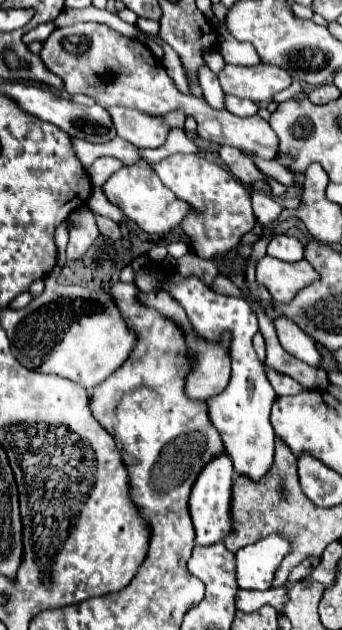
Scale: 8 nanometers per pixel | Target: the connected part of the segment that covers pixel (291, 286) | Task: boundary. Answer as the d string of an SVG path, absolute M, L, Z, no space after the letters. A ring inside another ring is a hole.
M263 256L255 268L257 286L267 286L269 294L277 302L293 300L293 296L301 288L309 286L317 278L319 278L319 274L305 260L287 264L287 262L275 260L271 256Z

